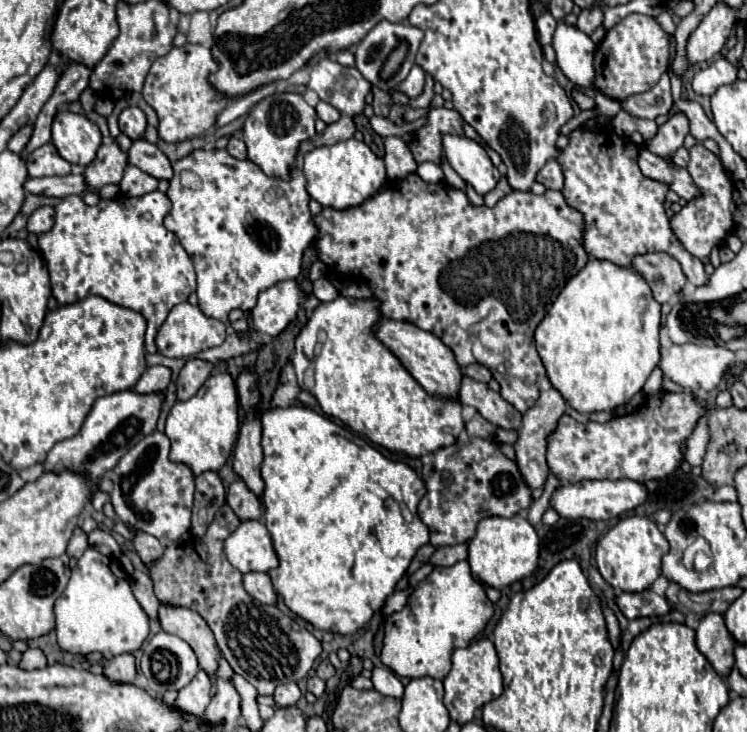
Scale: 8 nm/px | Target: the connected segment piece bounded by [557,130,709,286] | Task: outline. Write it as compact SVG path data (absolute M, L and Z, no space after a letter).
M575 130L569 136L567 148L559 154L557 162L565 172L565 200L585 216L585 238L583 246L587 254L609 260L619 266L631 268L635 254L645 252L667 252L681 264L687 280L693 286L705 286L709 276L701 260L693 258L681 248L669 228L663 202L667 186L657 180L649 180L637 166L639 146L631 140L617 136L613 130Z

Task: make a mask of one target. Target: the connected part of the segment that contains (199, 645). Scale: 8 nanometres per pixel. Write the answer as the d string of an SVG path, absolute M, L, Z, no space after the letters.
M161 604L159 606L159 624L165 632L171 632L179 638L183 638L193 652L197 654L199 666L211 676L215 678L215 668L217 668L217 644L215 638L207 626L207 622L189 608L183 606L169 606L169 604Z

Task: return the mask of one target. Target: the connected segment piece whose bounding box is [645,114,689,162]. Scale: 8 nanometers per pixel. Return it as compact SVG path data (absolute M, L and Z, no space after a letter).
M673 114L669 120L659 126L657 134L645 144L645 148L657 156L663 156L669 162L669 156L683 146L683 138L689 134L689 122L685 114Z

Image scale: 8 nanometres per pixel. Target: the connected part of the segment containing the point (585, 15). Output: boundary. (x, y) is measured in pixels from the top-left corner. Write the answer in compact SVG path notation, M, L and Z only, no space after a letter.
M593 8L593 10L583 10L579 14L579 20L577 20L577 28L585 34L593 34L597 30L597 26L601 26L603 22L603 10L601 8Z

